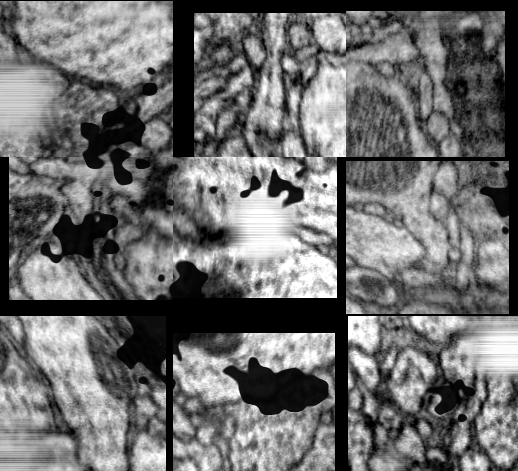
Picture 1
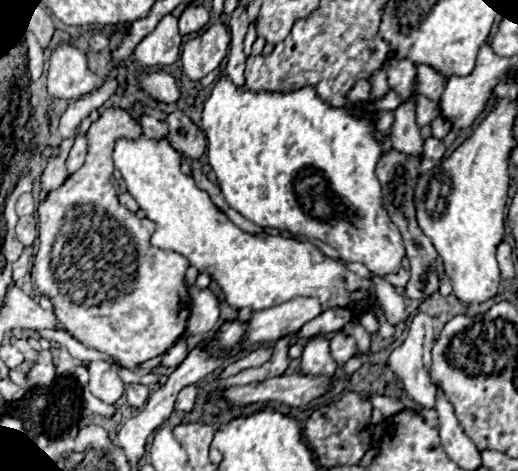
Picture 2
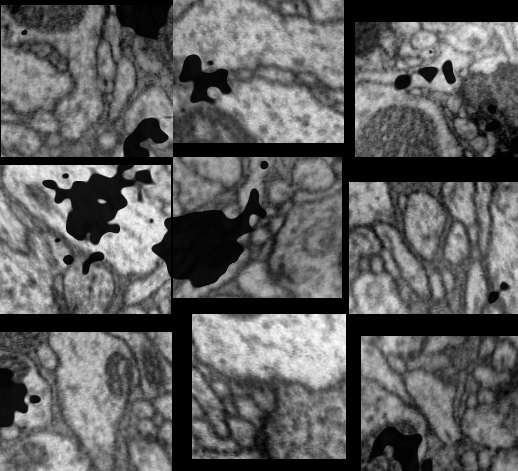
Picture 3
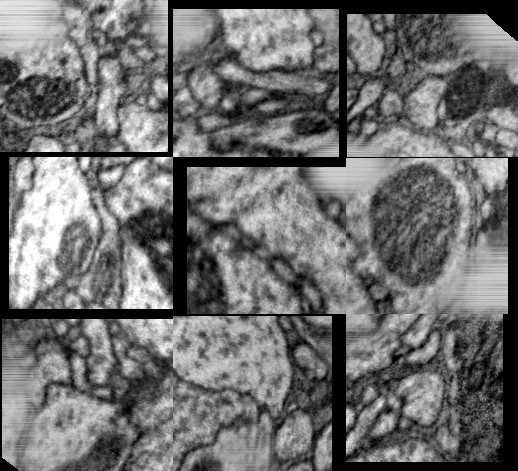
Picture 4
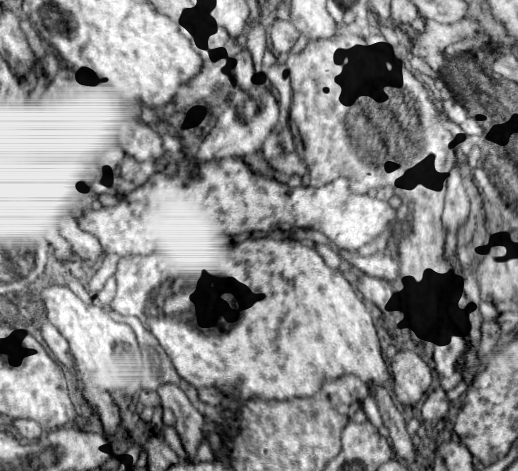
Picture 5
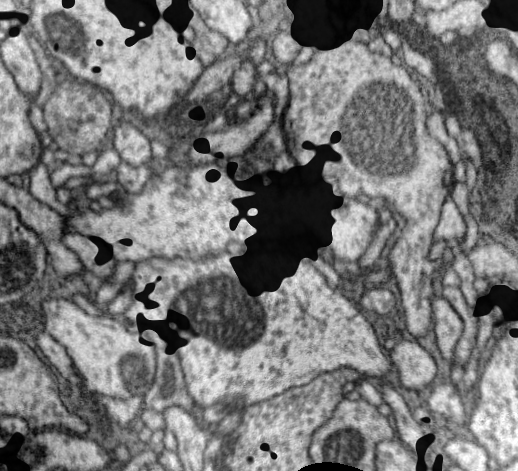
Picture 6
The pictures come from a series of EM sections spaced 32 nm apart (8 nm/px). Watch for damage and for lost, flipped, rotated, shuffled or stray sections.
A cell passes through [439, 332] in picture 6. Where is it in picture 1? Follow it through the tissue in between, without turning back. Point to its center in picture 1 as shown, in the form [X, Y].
[459, 358]

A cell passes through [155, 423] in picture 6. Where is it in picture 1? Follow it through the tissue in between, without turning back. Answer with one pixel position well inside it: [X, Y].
[144, 404]

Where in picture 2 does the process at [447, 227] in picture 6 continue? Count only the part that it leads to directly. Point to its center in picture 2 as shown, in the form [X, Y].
[77, 154]

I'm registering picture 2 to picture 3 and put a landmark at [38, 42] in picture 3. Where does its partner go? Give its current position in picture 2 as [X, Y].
[127, 209]

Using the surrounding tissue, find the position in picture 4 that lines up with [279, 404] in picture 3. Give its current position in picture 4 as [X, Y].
[164, 377]

